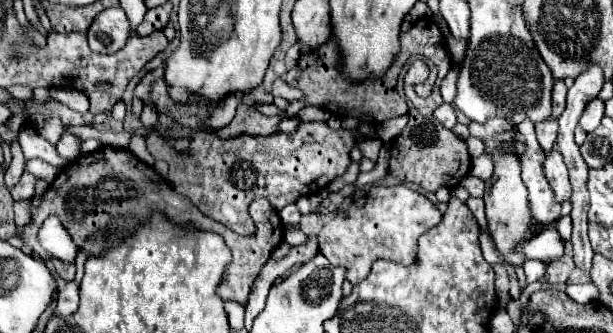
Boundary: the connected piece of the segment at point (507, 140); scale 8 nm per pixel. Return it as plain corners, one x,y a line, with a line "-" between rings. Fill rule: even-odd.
487,119
487,123
469,123
469,133
471,137
477,137
485,145
485,155
491,155
493,159
493,175
489,181
485,181
485,215
487,215
487,227
489,233
503,255
507,263
513,267
523,267
525,257
515,253
515,247
523,241
529,241
535,233
541,233
547,227
539,227
535,219
531,219
529,207
527,207
527,187
521,181
521,171
519,171
519,155
515,151
515,125
511,119

